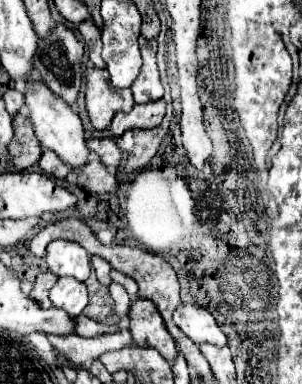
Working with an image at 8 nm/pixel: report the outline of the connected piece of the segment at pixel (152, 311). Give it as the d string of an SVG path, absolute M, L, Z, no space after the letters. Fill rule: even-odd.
M136 299L130 309L130 333L136 345L140 347L154 347L164 355L168 361L174 359L176 355L176 345L166 331L166 325L156 311L156 305L150 299Z

